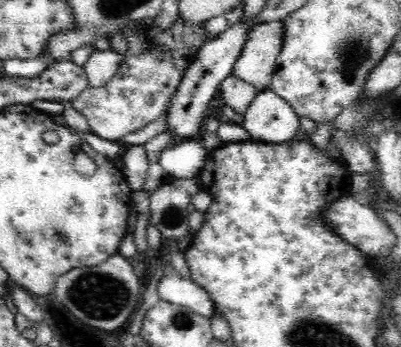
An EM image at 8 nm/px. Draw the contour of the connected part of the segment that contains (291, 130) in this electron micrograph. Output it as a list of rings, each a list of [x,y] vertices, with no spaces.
[[[271,88],[261,90],[247,108],[243,127],[253,141],[286,142],[296,136],[300,116]]]

